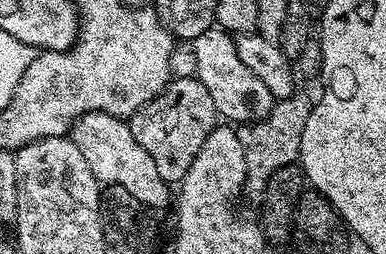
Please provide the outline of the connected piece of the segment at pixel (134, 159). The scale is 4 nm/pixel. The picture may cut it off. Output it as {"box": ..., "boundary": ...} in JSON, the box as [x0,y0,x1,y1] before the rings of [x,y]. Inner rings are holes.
{"box":[70,113,169,211],"boundary":[[[87,113],[77,119],[70,130],[74,147],[86,159],[90,171],[95,175],[101,186],[117,185],[130,191],[138,203],[159,211],[168,201],[169,182],[158,175],[158,167],[154,167],[154,159],[146,155],[146,147],[138,143],[132,134],[132,126],[125,118],[106,115],[105,113]]]}

